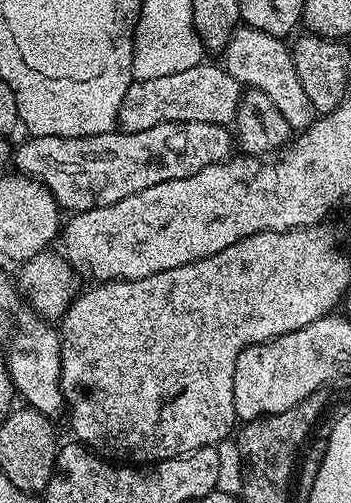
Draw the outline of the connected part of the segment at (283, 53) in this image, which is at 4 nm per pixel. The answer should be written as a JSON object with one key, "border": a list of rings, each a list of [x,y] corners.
{"border":[[[247,26],[237,28],[236,33],[232,35],[228,47],[224,49],[222,58],[228,62],[226,69],[241,86],[247,85],[248,88],[257,88],[266,93],[269,98],[274,98],[274,106],[278,106],[278,110],[282,114],[282,118],[286,118],[286,122],[294,130],[303,130],[310,128],[313,121],[317,119],[318,113],[313,108],[310,98],[306,96],[306,90],[302,86],[302,82],[298,76],[298,70],[292,61],[292,54],[289,45],[285,43],[279,36],[271,36],[265,32],[259,32]]]}

